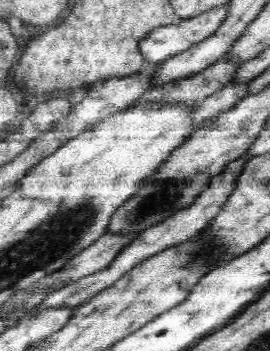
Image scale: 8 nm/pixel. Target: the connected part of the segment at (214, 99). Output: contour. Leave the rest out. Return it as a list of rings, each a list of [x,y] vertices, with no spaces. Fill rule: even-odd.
[[[249,82],[245,83],[227,83],[220,90],[214,91],[214,94],[205,98],[196,106],[194,110],[194,120],[192,123],[196,128],[204,122],[204,119],[227,111],[234,106],[240,99],[246,97]]]

